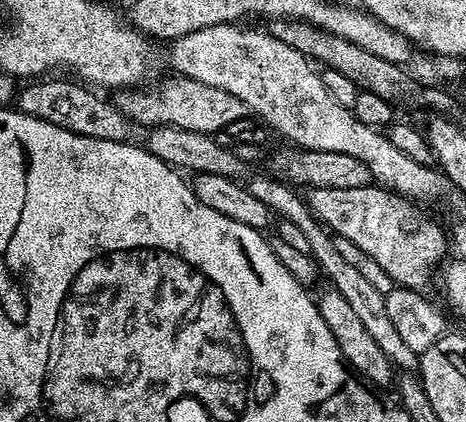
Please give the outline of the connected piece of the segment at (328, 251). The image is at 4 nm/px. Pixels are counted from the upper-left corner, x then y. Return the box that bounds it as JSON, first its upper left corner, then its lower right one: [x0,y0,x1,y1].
[247,176,419,372]

